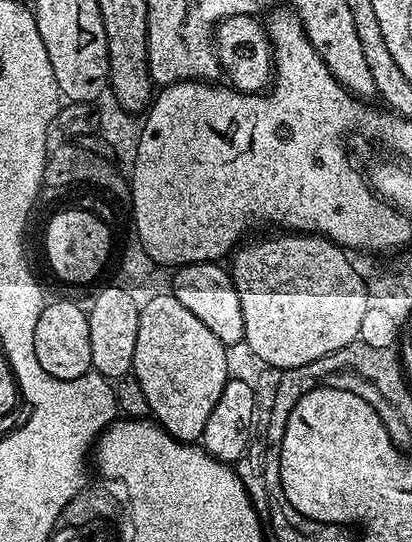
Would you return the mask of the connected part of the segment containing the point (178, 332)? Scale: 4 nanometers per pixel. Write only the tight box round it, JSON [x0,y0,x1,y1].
[132,294,229,442]

